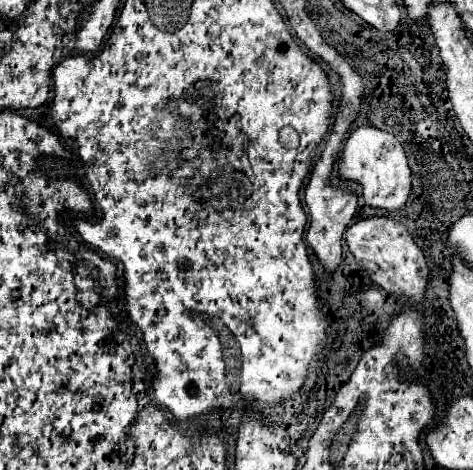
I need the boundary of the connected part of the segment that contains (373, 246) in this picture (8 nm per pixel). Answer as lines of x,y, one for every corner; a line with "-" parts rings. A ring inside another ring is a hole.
390,217
360,219
352,227
348,227
346,243
358,267
384,291
404,293
414,303
424,299
424,291
428,285
428,265
420,247
414,243
402,223

